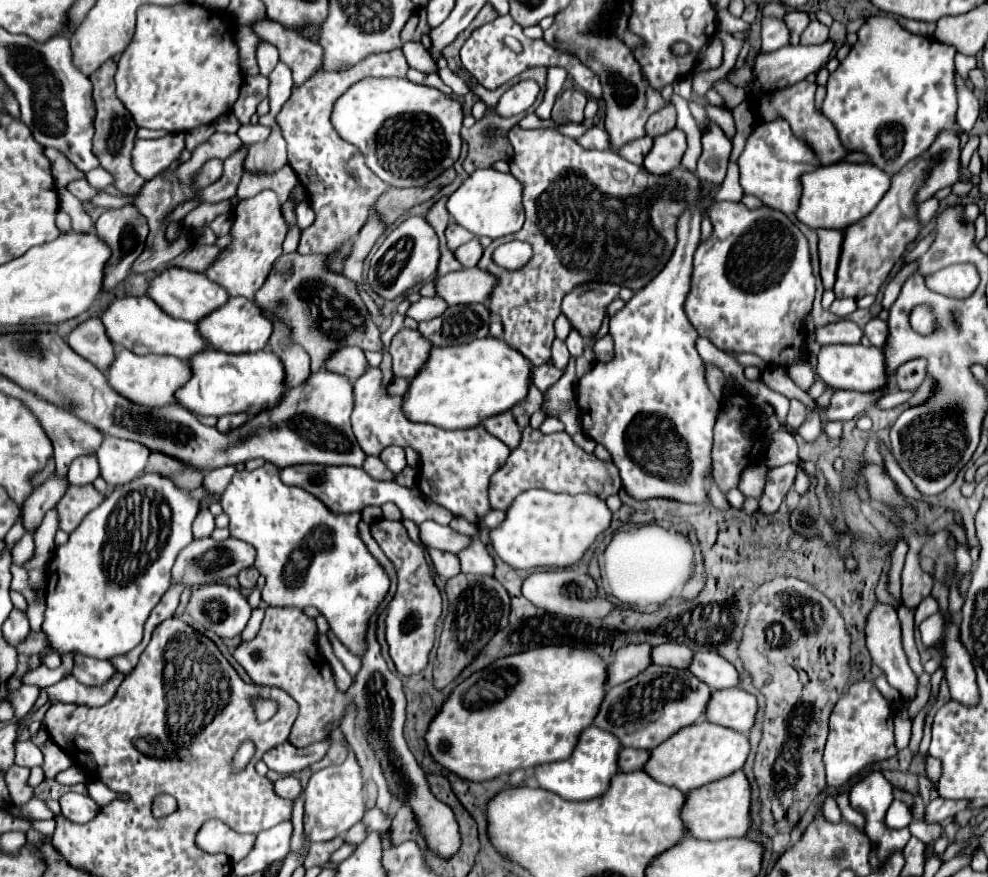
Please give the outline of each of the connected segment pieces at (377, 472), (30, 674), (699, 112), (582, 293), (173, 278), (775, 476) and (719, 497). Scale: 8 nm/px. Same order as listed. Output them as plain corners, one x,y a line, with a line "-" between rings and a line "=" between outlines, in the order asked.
367,456
363,462
363,470
375,480
395,480
395,474
389,472
377,456
=
67,654
61,668
57,670
49,670
45,668
43,664
33,668
33,670
27,670
21,678
21,684
33,684
33,686
39,686
39,688
47,688
47,686
53,686
61,680
61,676
69,674
71,672
71,666
73,666
73,654
=
689,102
689,108
691,108
691,114
693,114
699,130
701,130
701,132
707,132
705,128
707,128
707,124
711,124
711,122
709,122
705,110
703,110
703,104
701,104
701,102
=
585,284
577,286
563,300
563,316
573,328
581,332
583,338
593,338
601,328
607,306
617,298
619,286
613,284
=
167,266
157,278
153,278
149,282
147,296
171,318
181,318
189,322
199,322
203,316
211,314
213,310
227,302
227,292
219,288
215,282
211,282
205,274
177,266
=
785,464
785,466
769,470
763,496
759,498
763,514
773,514
773,512
779,510
785,494
789,492
789,488
791,488
791,484
795,480
797,466
799,464
=
712,472
709,474
709,486
707,490
710,504
722,510
727,510
727,508
729,508
724,494
717,488
717,484
715,484

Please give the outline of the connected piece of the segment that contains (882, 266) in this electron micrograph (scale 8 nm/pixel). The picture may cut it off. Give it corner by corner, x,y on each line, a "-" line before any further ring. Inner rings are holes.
939,132
937,140
931,144
927,152
905,164
905,168
891,178
889,192
877,208
843,230
843,252
837,270
835,296
837,298
863,298
867,294
877,294
885,278
889,276
895,262
899,262
905,254
905,248
919,234
921,226
917,224
915,212
917,206
929,200
939,188
955,184
959,180
959,136
957,132

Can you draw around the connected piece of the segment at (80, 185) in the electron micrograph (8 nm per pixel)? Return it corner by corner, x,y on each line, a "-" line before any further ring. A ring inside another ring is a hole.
85,178
75,180
73,184
69,184
69,186
67,186
67,190
69,190
73,196
77,196
81,202
85,202
85,200
89,200
93,194
97,194
97,190
95,190
95,188
91,188
91,186
87,184
87,180
85,180

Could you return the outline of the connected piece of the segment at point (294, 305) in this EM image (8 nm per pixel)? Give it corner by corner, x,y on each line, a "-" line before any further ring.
281,254
273,264
271,274
257,292
257,304
273,308
293,332
293,342
301,344
311,356
311,370
323,368
325,358
341,346
357,346
361,350
381,352
381,334
373,324
355,284
325,268
325,254
303,256
303,254

